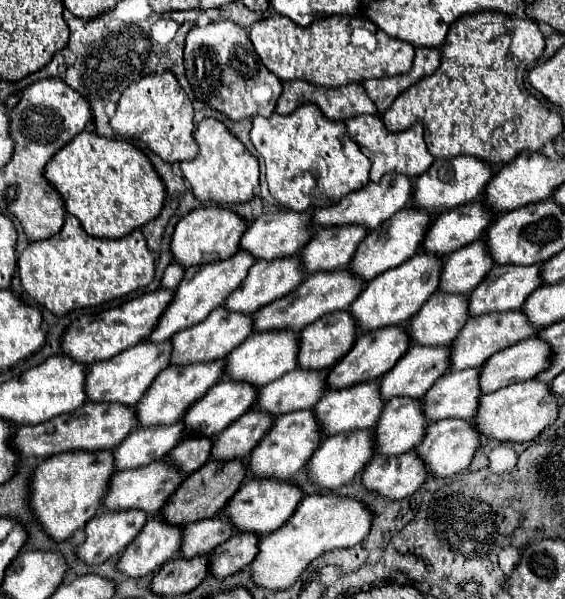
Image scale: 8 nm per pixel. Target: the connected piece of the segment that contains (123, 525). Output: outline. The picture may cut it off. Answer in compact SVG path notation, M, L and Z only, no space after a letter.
M136 508L118 512L98 512L86 524L86 542L78 546L78 556L86 564L102 564L124 550L146 524L146 512Z

